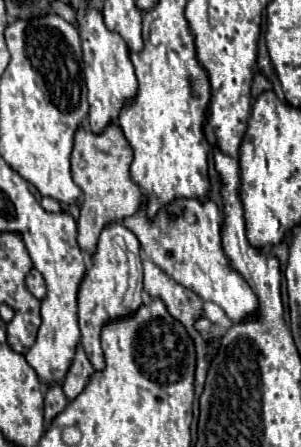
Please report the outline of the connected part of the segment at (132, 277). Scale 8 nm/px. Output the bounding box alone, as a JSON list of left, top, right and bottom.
[77,221,143,371]

